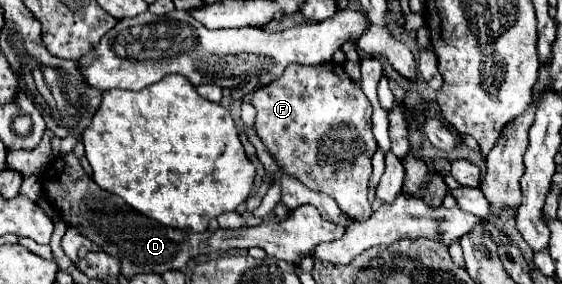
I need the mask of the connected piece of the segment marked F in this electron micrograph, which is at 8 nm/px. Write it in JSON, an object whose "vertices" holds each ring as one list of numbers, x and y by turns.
{"vertices":[[325,62,317,66,287,66,281,78,253,92,253,106,257,110,257,136,261,138,273,160,279,164,283,174,297,178,311,190,329,194,341,206,341,210,345,210,345,214,349,214,357,222,363,222,365,218,369,218,369,214,373,214,367,196,371,158,377,150,377,142,371,132,371,102,363,94,361,84,353,82,341,64]]}

